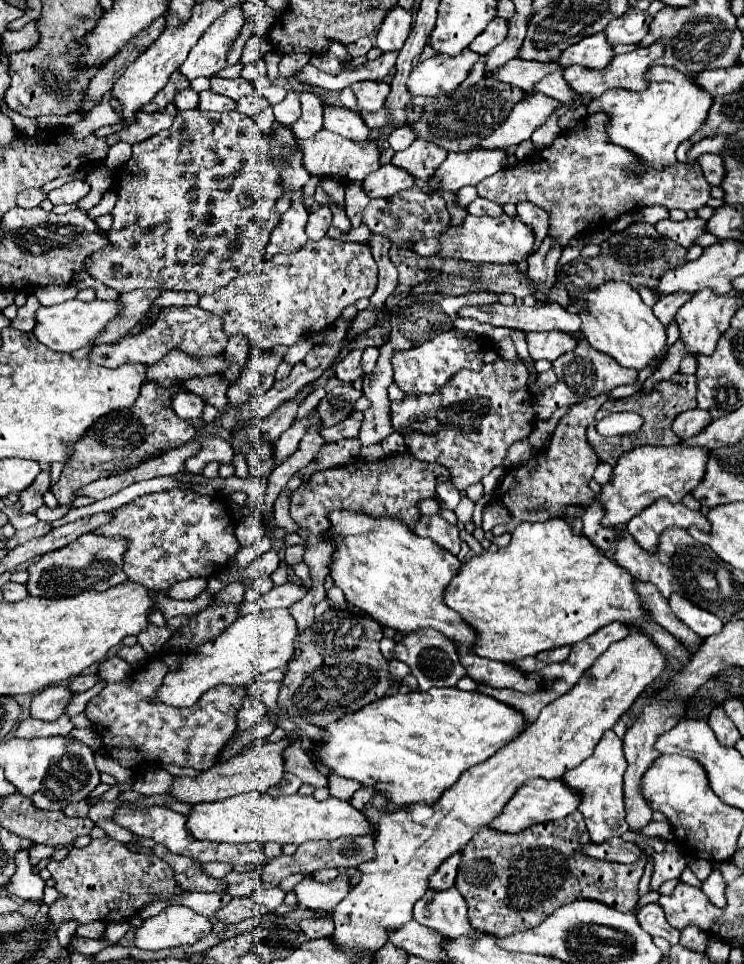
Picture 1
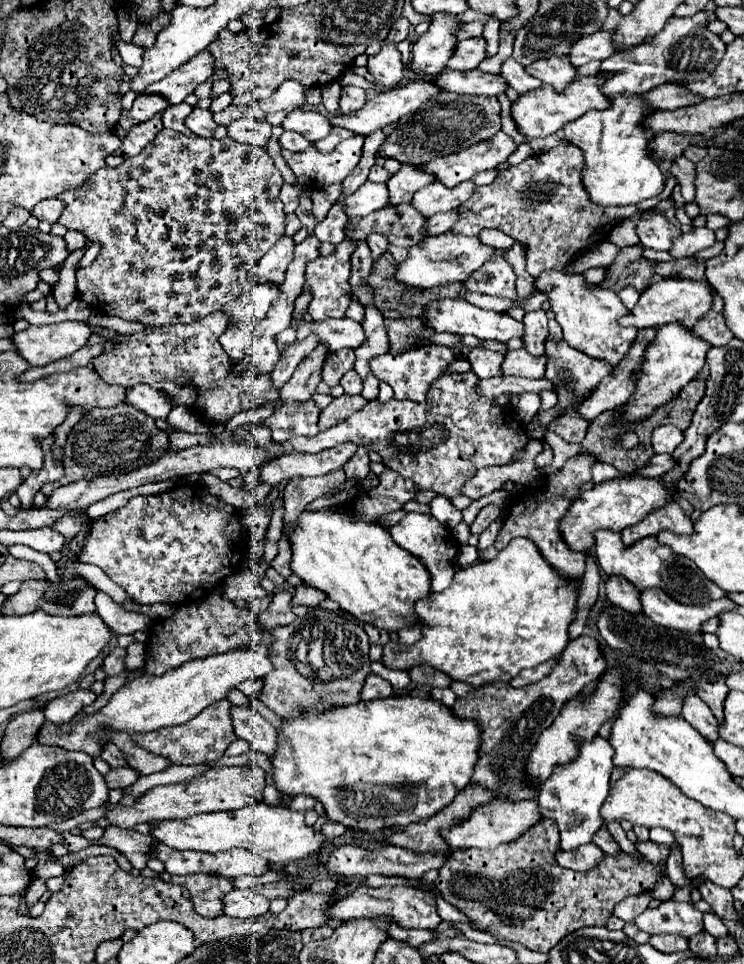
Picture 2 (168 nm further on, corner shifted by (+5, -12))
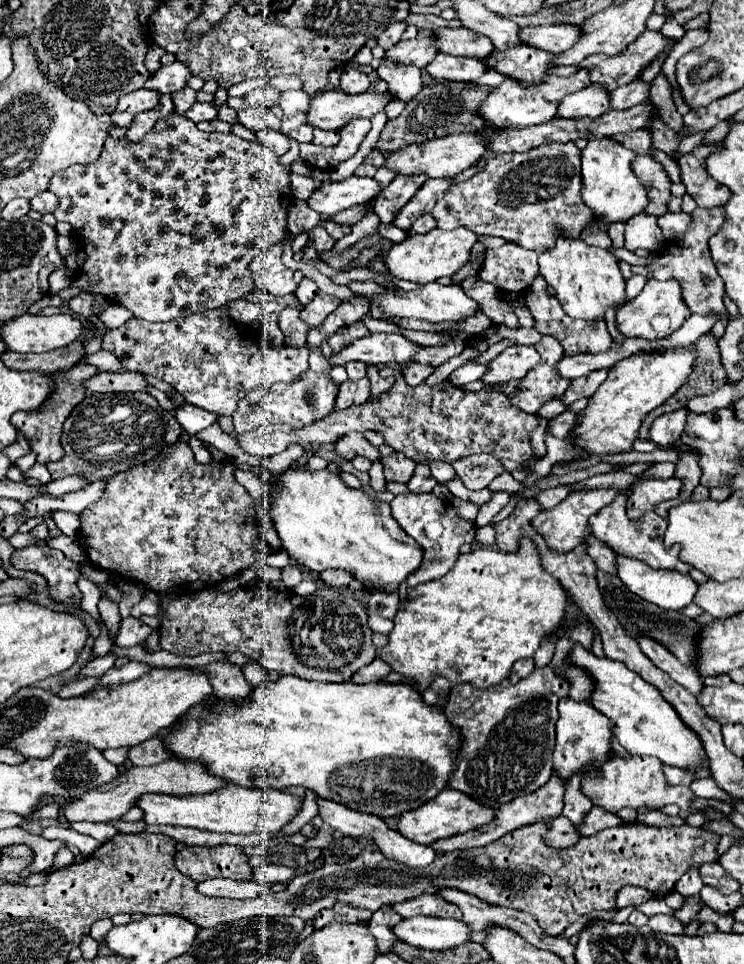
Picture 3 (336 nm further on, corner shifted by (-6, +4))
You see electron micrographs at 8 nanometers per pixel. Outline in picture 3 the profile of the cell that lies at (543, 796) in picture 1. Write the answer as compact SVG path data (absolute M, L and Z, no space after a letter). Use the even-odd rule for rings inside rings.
M447 788L447 790L439 792L439 796L435 796L435 800L399 816L397 832L403 832L403 836L407 836L409 840L415 840L417 844L431 844L439 838L457 836L457 834L475 830L475 828L491 822L495 818L495 812L497 812L497 808L483 806L483 804L471 800L469 796L465 796L463 792Z

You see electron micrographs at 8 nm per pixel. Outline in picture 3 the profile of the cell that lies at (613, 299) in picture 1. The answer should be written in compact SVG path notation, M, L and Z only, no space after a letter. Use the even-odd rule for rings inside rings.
M559 236L555 248L539 254L539 274L555 290L555 298L561 302L567 316L587 320L593 324L611 304L617 308L625 300L625 280L619 272L619 264L609 250L595 248L583 240Z

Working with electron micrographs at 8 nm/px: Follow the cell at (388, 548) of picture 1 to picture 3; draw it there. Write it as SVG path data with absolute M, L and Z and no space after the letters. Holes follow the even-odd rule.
M289 466L281 476L271 476L267 482L265 504L269 506L269 518L283 542L283 550L313 572L341 568L355 574L355 578L369 588L387 588L387 592L393 592L421 564L423 550L395 522L389 504L365 494L363 490L349 488L339 474L329 470L311 472L305 466Z

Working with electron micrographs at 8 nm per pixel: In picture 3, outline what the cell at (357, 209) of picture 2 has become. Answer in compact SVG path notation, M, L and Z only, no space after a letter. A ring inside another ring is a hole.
M351 176L341 182L329 182L317 188L309 198L307 204L315 212L323 216L337 214L349 206L365 204L379 194L379 184L373 178L359 178Z

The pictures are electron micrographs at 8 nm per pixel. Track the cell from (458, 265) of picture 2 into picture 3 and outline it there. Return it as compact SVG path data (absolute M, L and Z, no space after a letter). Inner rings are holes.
M461 226L449 232L441 228L433 228L423 236L409 232L407 240L401 244L395 244L389 250L389 254L385 254L383 262L387 266L387 272L395 278L417 282L417 284L429 284L443 276L453 276L469 260L469 252L475 242L477 242L477 236L471 230Z

